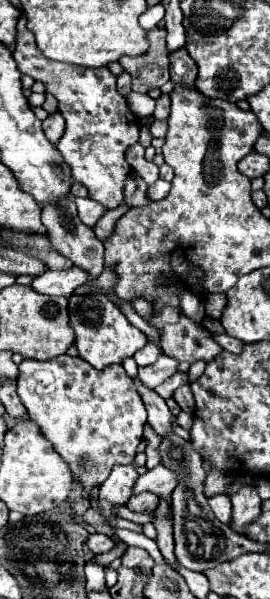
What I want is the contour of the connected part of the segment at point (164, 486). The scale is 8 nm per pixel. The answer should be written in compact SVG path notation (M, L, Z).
M158 465L146 471L144 475L140 475L134 495L148 491L148 493L156 493L162 499L168 499L170 493L176 489L176 485L178 485L178 473L174 473L164 465Z

